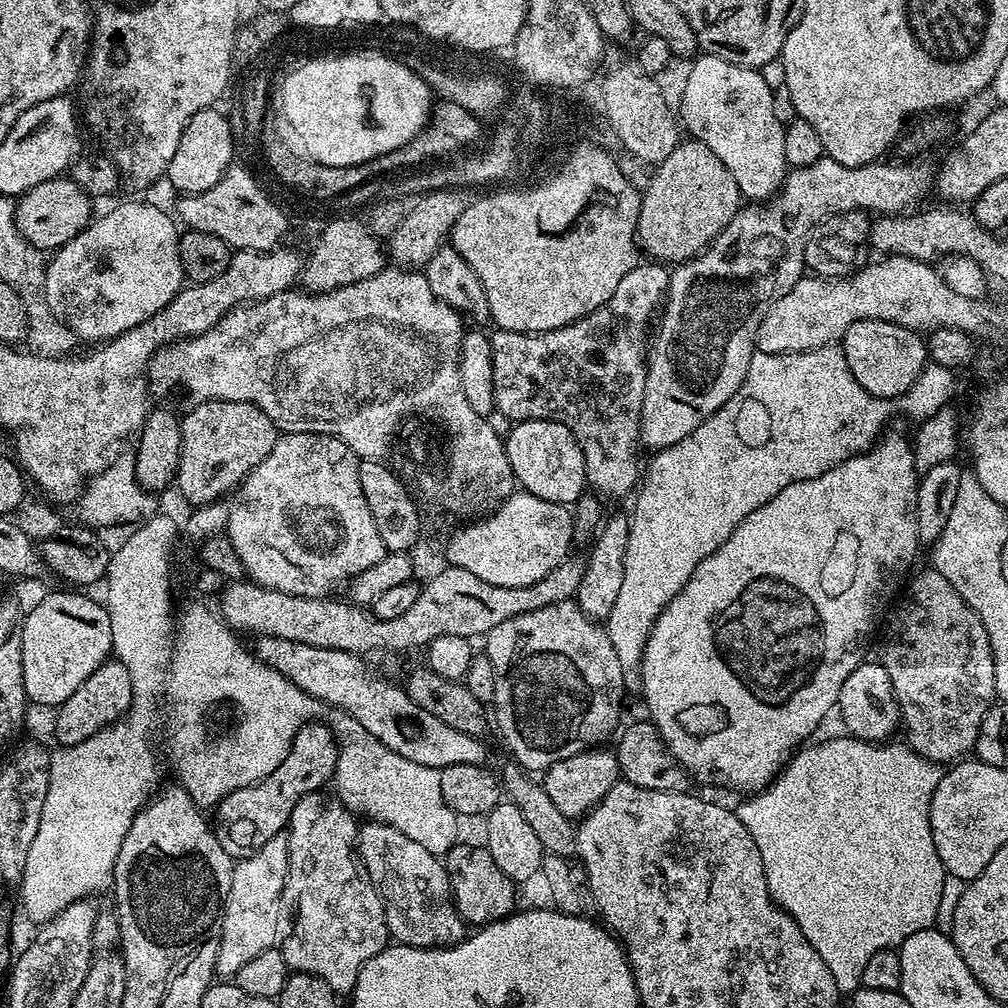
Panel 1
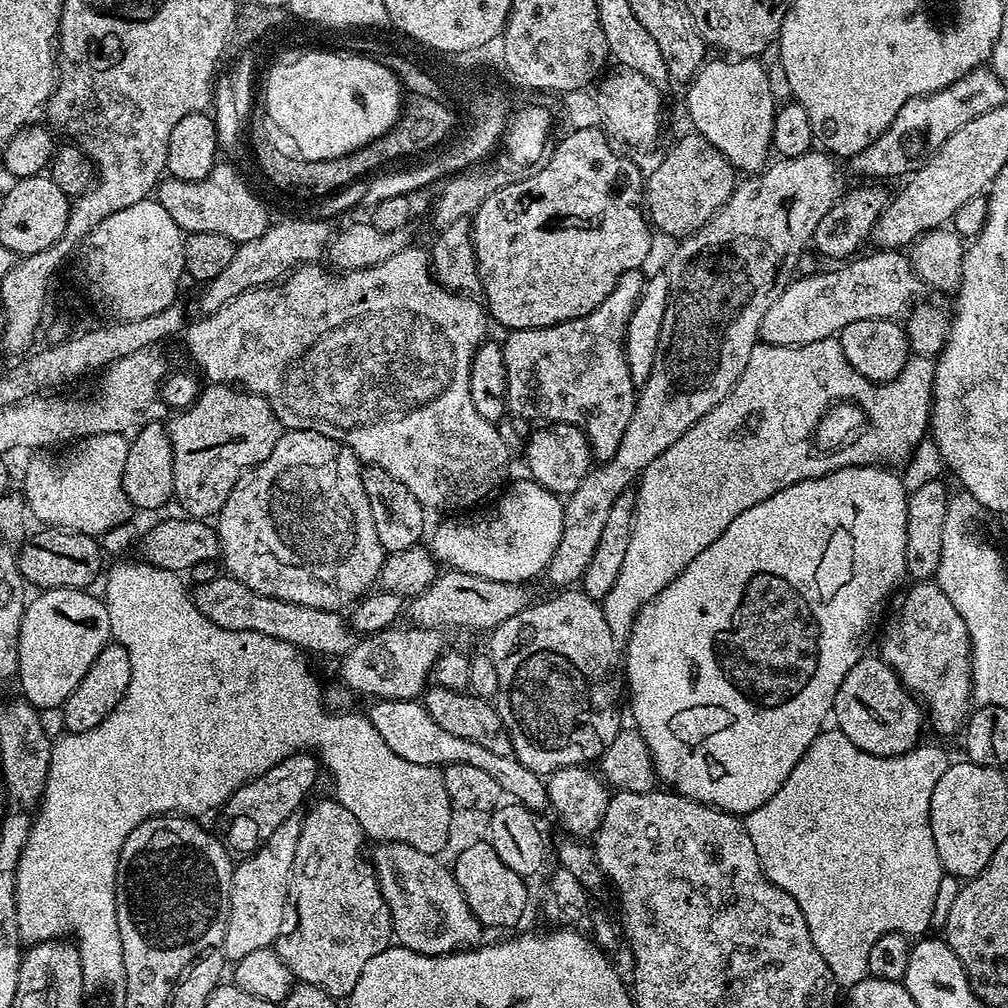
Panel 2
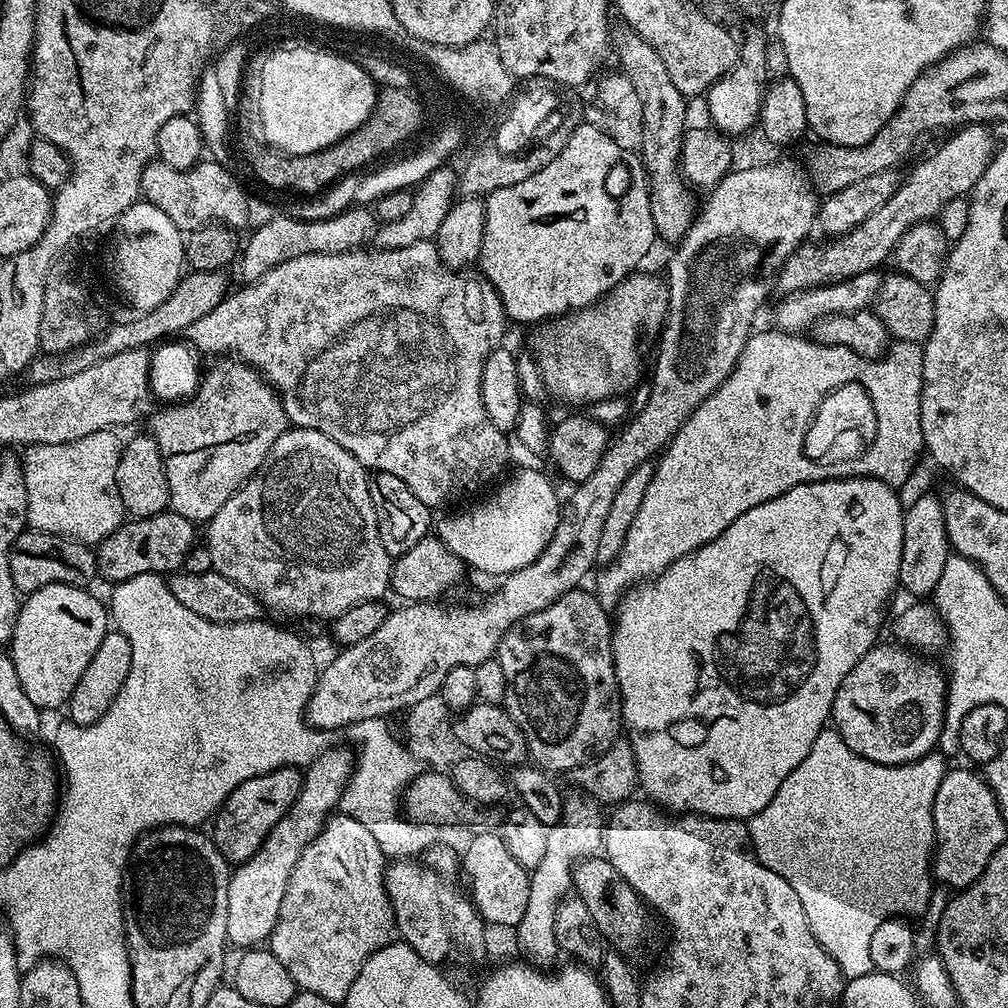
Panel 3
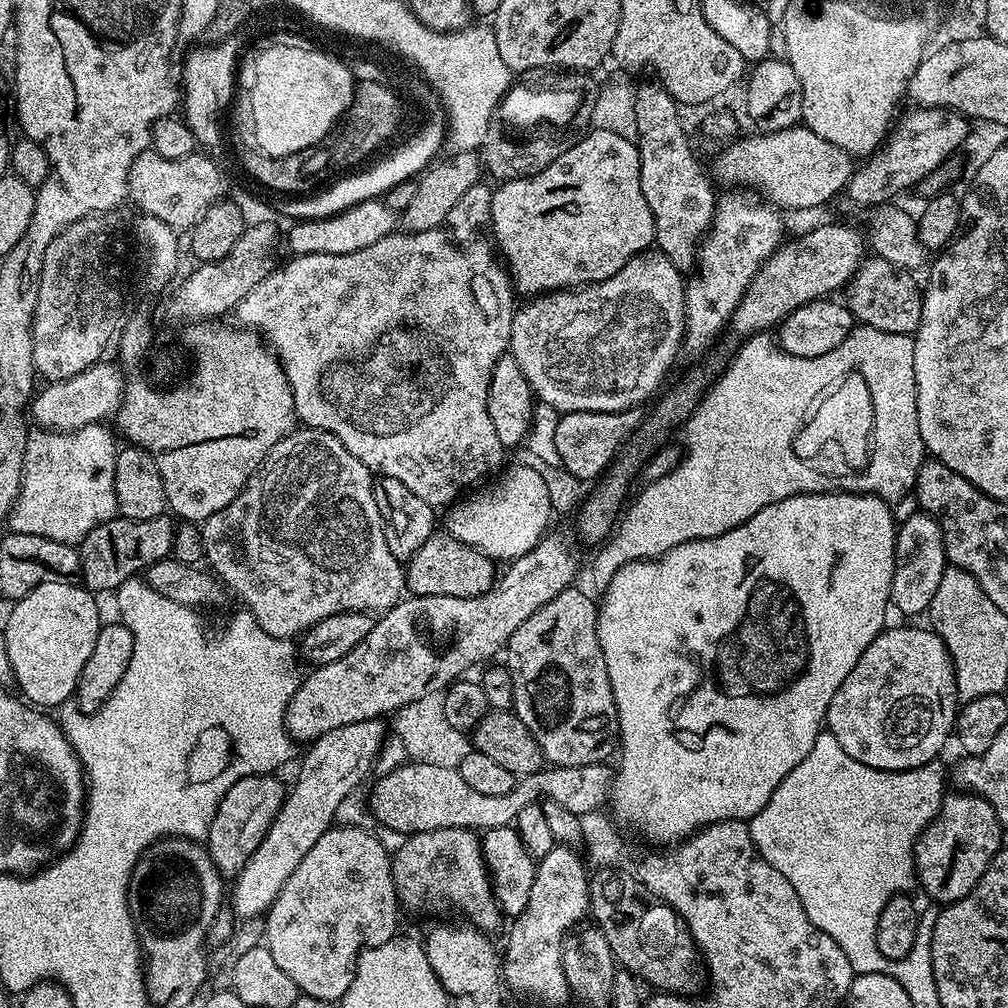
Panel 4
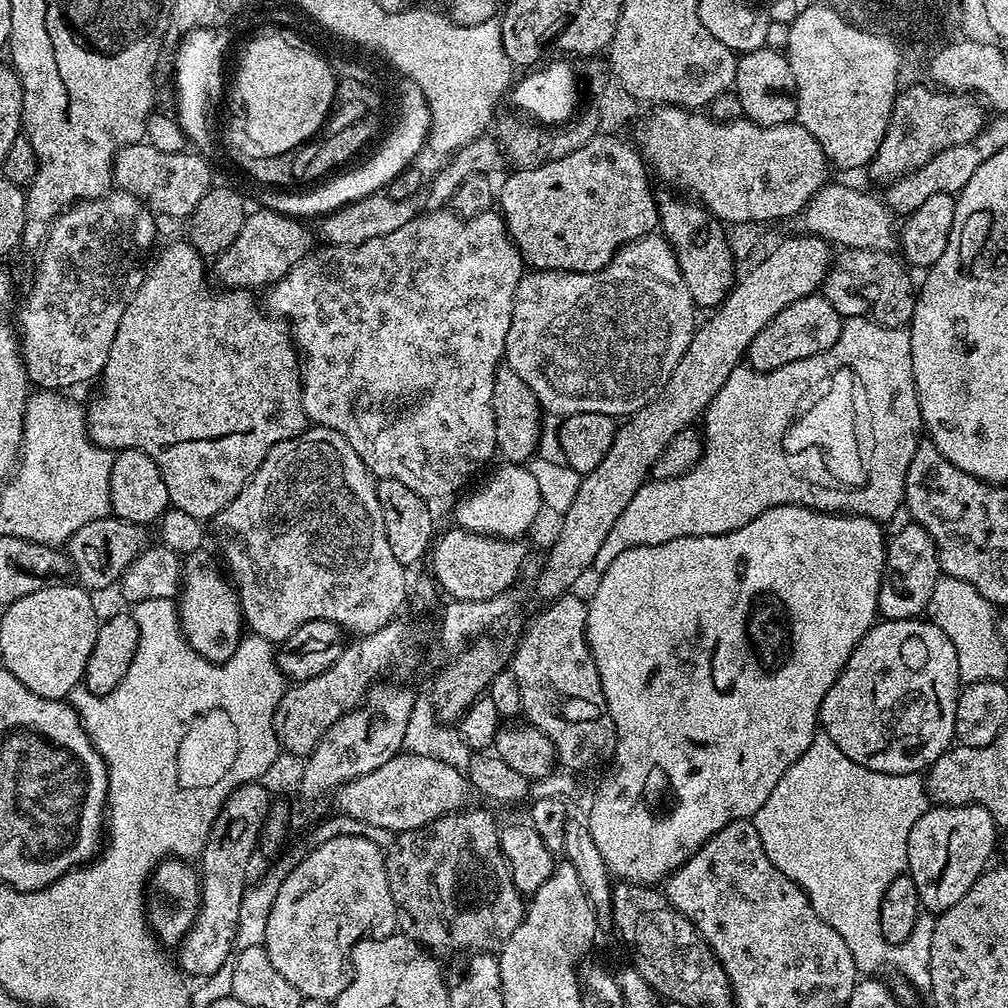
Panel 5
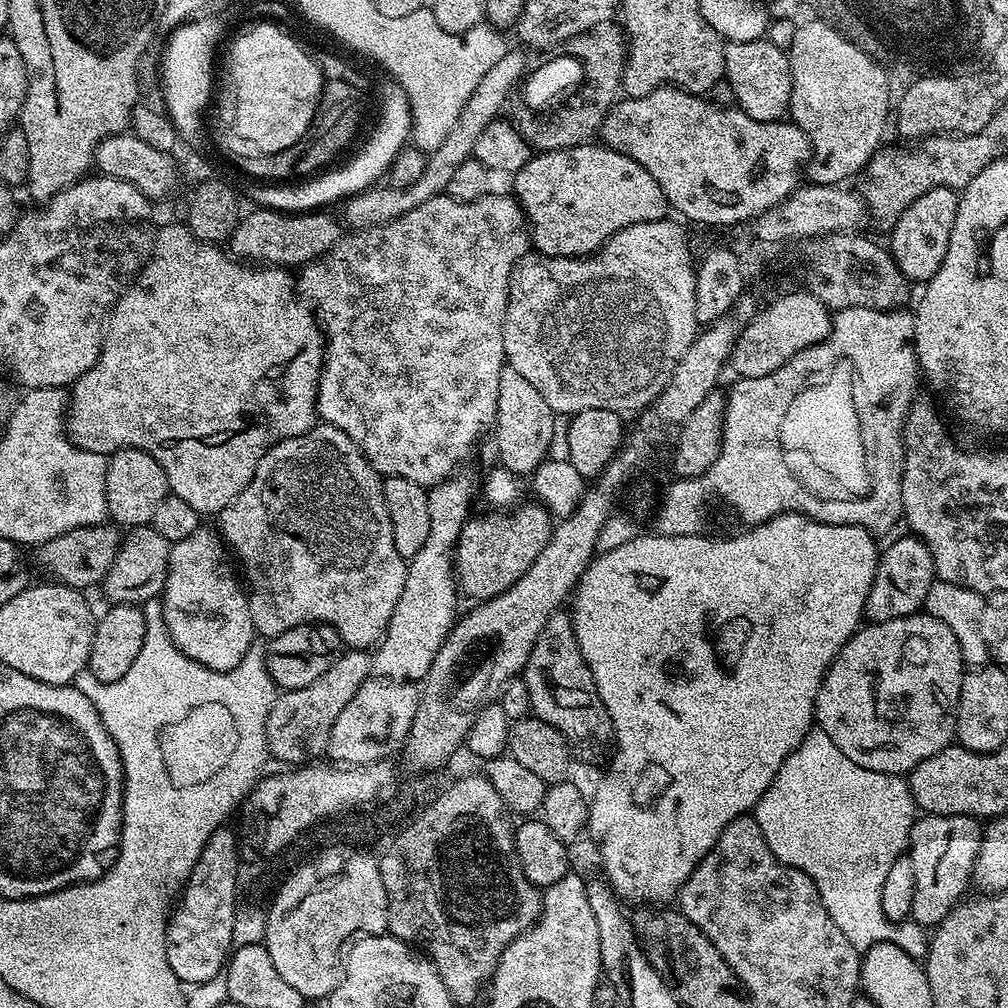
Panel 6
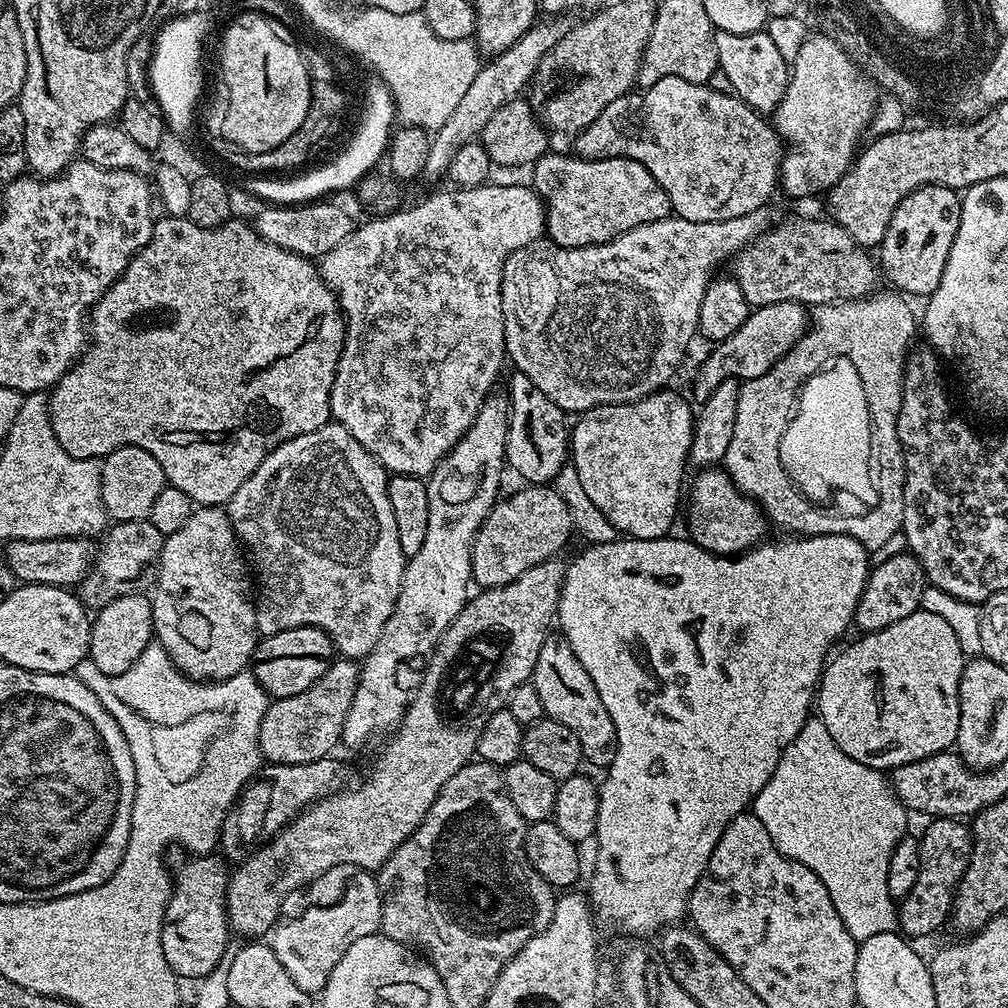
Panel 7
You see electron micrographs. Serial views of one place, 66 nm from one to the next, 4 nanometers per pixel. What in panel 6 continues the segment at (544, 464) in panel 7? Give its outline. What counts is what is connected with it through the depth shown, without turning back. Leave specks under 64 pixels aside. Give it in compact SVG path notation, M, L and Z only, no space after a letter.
M505 366L498 378L498 406L494 425L496 452L500 455L499 463L521 478L535 473L536 469L549 459L551 452L548 451L551 450L552 439L556 436L556 420L557 413L553 412L550 406L546 406L546 398L542 398L542 394L538 394L538 390L534 390L534 386L530 386L530 382L526 382L526 378L518 374L518 370Z

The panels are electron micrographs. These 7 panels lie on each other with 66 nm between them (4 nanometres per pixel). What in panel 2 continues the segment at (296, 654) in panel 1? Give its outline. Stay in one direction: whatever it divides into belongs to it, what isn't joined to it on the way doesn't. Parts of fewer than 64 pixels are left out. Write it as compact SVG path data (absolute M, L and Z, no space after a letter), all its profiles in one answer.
M419 699L377 700L371 706L373 708L367 709L366 712L368 721L374 726L374 730L378 730L378 734L382 734L382 742L386 742L386 746L390 746L390 750L394 750L394 754L398 754L398 758L406 758L406 762L433 766L446 764L479 766L480 769L486 770L486 774L490 774L490 778L494 778L494 782L498 782L501 793L505 797L524 804L531 812L537 814L543 813L543 808L549 807L548 786L545 777L538 775L534 770L526 770L526 766L522 766L522 762L518 762L513 755L493 754L490 750L485 750L483 746L478 746L478 742L470 742L470 738L458 738L458 734L450 734L447 730L442 730L442 726L438 726L438 722L434 722L434 718L430 718L430 714L424 709L424 705Z

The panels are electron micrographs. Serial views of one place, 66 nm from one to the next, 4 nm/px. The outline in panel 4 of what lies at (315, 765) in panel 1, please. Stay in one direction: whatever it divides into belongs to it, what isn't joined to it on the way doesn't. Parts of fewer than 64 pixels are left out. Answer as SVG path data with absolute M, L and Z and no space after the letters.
M279 775L247 776L230 790L222 798L218 810L214 814L214 822L210 822L206 837L206 847L214 866L225 878L234 878L246 866L250 854L258 850L262 838L266 838L266 830L274 822L278 810L284 805L286 784L279 780Z

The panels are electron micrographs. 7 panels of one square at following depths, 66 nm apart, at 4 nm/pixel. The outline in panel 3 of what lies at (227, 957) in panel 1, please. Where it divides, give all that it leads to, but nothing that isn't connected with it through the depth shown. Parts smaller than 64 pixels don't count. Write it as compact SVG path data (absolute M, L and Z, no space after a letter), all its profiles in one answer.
M328 747L313 764L303 769L302 790L290 806L290 810L286 810L286 814L276 823L274 830L266 834L262 846L258 846L255 854L235 865L234 871L229 875L226 894L226 934L229 945L237 944L237 949L247 950L253 946L263 945L271 937L278 922L290 874L294 874L294 866L298 866L302 850L306 850L306 846L314 842L316 835L337 811L344 787L352 776L353 749L336 747Z

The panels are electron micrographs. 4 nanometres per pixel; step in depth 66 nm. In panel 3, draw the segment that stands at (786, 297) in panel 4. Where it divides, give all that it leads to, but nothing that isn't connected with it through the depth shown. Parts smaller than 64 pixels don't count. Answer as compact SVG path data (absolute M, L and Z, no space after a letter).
M966 124L953 131L952 136L937 152L929 154L925 160L917 159L911 165L912 177L905 179L900 189L862 226L848 232L845 236L825 239L825 244L805 242L798 251L785 263L778 277L778 288L781 293L791 294L803 292L806 288L821 288L823 284L837 284L839 280L848 280L863 272L879 269L884 259L891 257L896 251L896 243L910 230L910 226L922 224L939 217L946 202L967 197L976 183L986 174L998 147L992 141L991 127L982 124Z

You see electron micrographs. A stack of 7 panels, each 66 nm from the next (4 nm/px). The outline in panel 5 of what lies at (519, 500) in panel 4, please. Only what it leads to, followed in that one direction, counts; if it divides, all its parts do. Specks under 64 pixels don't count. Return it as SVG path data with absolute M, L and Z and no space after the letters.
M504 462L501 465L477 492L470 493L465 500L455 501L455 523L468 532L478 533L479 536L520 538L539 518L540 512L542 513L542 493L538 490L538 481L535 480L534 474L530 474L524 464Z

